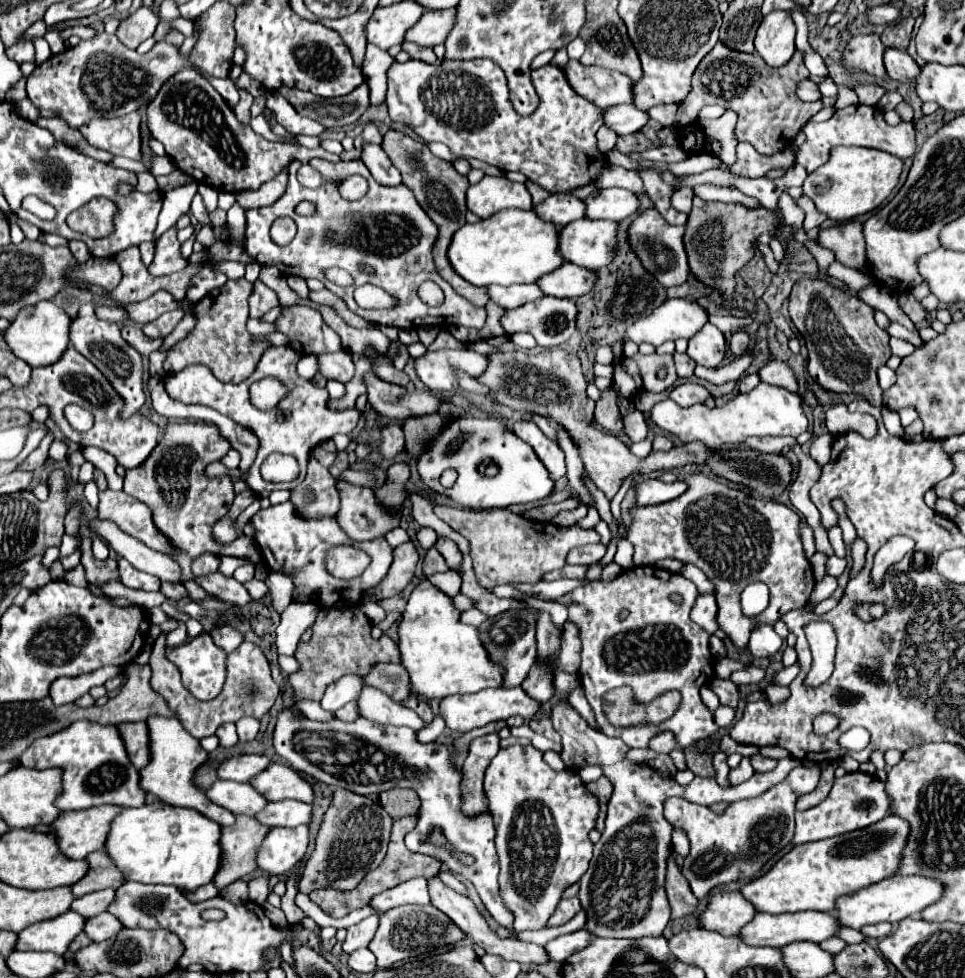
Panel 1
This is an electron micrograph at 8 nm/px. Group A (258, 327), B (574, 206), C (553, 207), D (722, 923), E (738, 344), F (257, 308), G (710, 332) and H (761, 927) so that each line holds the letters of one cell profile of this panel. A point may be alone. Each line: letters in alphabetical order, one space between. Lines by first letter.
A
B C
D
E
F
G
H

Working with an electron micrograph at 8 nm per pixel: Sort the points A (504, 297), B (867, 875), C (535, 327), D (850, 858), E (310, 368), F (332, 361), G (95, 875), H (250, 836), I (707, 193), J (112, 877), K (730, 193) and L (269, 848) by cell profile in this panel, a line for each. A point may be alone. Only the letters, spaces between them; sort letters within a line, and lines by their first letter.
A
B D
C
E
F
G J
H
I K
L

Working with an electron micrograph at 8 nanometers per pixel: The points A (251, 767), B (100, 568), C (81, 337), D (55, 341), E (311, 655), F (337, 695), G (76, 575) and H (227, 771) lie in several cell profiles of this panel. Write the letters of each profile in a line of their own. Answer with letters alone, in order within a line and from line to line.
A H
B
C
D
E
F
G

